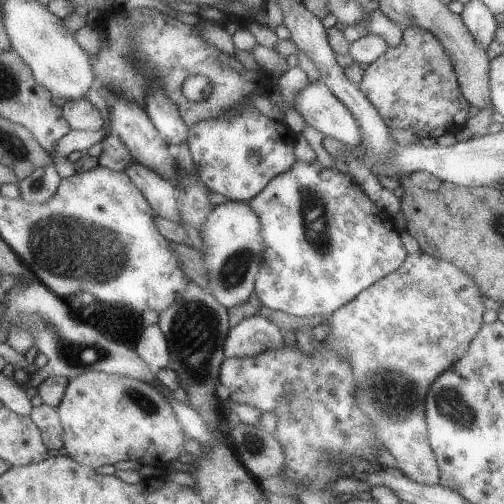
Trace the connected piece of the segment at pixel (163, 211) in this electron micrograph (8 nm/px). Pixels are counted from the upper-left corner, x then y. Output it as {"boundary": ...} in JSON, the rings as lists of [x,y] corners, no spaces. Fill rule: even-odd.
{"boundary":[[[136,161],[130,164],[125,173],[131,177],[132,182],[146,197],[158,217],[182,223],[177,202],[177,188],[170,179]]]}

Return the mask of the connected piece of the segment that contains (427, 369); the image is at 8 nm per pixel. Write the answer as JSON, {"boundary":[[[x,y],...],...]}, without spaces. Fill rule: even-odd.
{"boundary":[[[408,253],[404,259],[403,266],[392,272],[388,276],[381,278],[376,284],[365,288],[361,293],[356,295],[350,302],[335,310],[330,318],[324,320],[321,324],[328,327],[328,332],[322,341],[329,349],[334,349],[344,359],[350,363],[353,370],[353,377],[357,387],[355,394],[357,395],[358,406],[363,410],[370,419],[371,425],[375,430],[375,436],[379,439],[383,446],[396,458],[398,469],[400,469],[408,478],[423,485],[440,484],[440,471],[434,451],[432,450],[426,422],[425,402],[428,394],[428,388],[432,384],[432,380],[436,380],[444,370],[448,370],[455,362],[458,362],[468,350],[473,338],[482,328],[484,307],[483,294],[480,287],[474,282],[474,279],[466,274],[461,268],[453,265],[450,261],[440,260],[426,253]]]}

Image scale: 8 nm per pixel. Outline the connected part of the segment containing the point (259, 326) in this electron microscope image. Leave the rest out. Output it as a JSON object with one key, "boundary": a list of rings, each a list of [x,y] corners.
{"boundary":[[[249,314],[233,326],[224,341],[227,357],[251,357],[284,347],[283,331],[260,314]]]}

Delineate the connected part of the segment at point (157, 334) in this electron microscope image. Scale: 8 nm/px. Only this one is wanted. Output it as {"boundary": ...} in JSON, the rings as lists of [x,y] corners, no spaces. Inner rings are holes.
{"boundary":[[[158,324],[147,326],[140,335],[138,344],[135,345],[138,356],[157,372],[170,367],[171,352],[168,348],[167,338],[160,330]]]}

